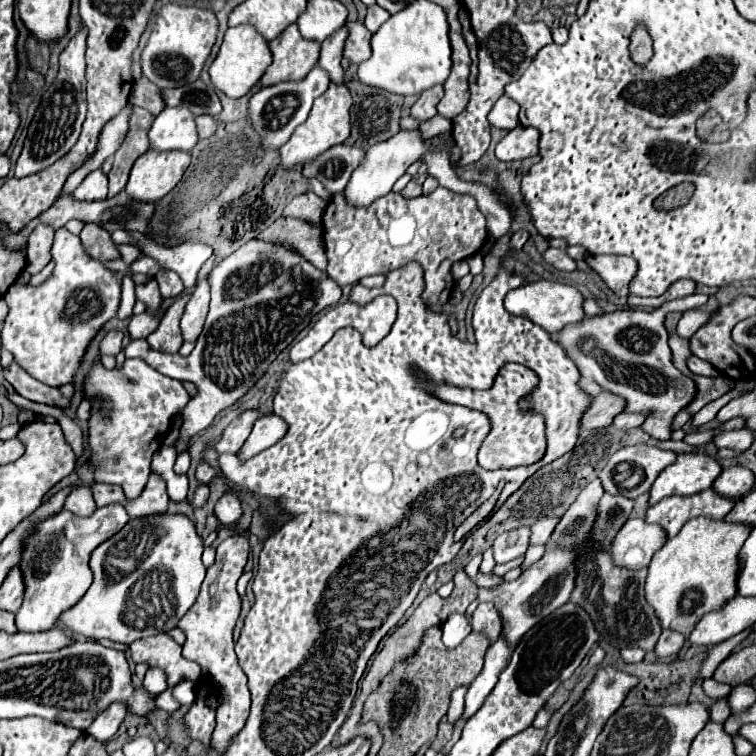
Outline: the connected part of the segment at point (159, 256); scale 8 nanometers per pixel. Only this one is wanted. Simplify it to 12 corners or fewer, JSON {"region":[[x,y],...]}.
{"region":[[126,232],[142,254],[174,270],[186,288],[196,282],[212,247],[186,242],[164,248],[144,234]]}

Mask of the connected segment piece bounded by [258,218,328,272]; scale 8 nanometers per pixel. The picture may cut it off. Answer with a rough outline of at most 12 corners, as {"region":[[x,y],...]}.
{"region":[[280,218],[258,238],[328,268],[320,224]]}

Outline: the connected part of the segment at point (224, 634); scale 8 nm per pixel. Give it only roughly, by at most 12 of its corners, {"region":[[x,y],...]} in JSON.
{"region":[[248,540],[216,548],[194,606],[182,654],[222,692],[212,744],[226,750],[250,708],[234,654],[236,582]]}

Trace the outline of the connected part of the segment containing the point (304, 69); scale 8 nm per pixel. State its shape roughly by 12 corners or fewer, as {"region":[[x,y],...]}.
{"region":[[296,24],[270,42],[274,62],[262,86],[302,80],[318,62],[320,44]]}

